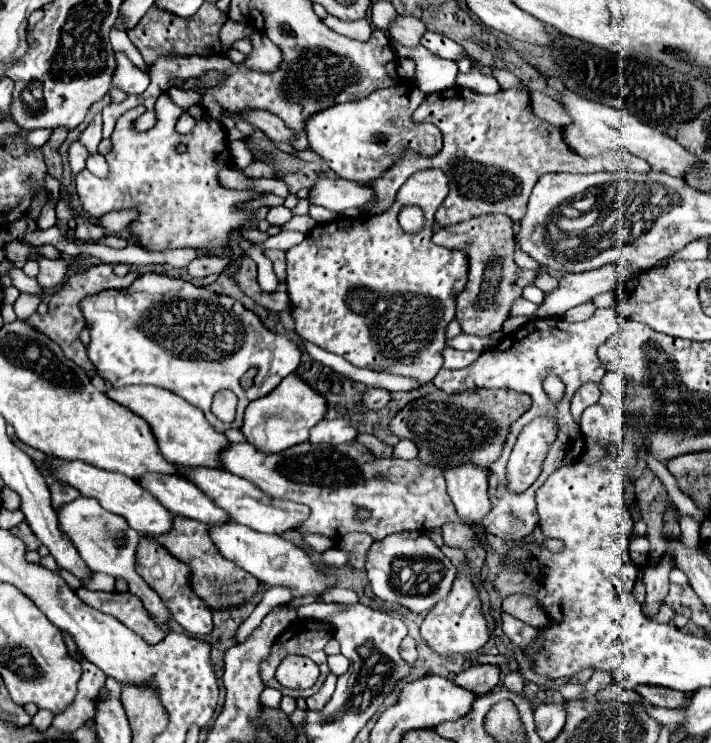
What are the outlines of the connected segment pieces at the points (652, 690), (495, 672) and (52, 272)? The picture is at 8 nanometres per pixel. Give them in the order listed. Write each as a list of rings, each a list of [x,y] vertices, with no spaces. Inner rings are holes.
[[[639,686],[637,692],[643,696],[647,704],[659,706],[659,708],[681,708],[685,700],[683,692],[661,688],[661,686]]]
[[[471,666],[457,674],[453,682],[475,694],[491,692],[499,682],[499,666]]]
[[[39,258],[37,282],[39,282],[45,290],[51,290],[51,288],[59,286],[59,284],[65,280],[65,272],[67,272],[67,260],[65,260],[65,258],[59,258],[59,260]]]

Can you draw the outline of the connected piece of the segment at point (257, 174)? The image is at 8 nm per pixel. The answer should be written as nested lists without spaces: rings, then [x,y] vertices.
[[[253,162],[249,168],[243,170],[247,176],[253,176],[253,178],[271,178],[271,168],[263,162]]]

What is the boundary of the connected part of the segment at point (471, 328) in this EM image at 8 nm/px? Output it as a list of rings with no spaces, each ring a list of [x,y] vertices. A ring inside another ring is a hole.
[[[505,214],[475,216],[471,220],[465,220],[453,226],[445,226],[437,230],[431,240],[447,248],[467,248],[467,254],[471,260],[469,280],[467,280],[465,290],[457,296],[457,316],[455,316],[465,334],[489,336],[493,332],[499,332],[503,322],[509,318],[511,304],[521,296],[523,288],[527,284],[533,284],[539,272],[547,270],[547,268],[523,270],[513,262],[515,238],[513,238],[513,230],[511,232],[507,230]]]

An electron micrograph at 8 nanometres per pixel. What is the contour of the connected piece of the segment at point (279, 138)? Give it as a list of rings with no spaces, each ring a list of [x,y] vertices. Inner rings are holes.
[[[243,110],[243,112],[237,112],[237,114],[245,122],[263,130],[273,142],[285,142],[285,144],[293,142],[293,132],[283,124],[283,120],[279,120],[279,116],[273,116],[267,110]]]

